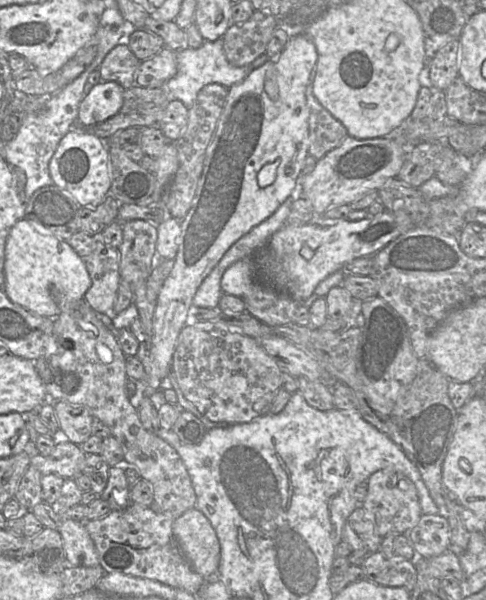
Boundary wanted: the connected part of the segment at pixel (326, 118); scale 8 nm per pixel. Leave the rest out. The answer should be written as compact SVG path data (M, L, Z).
M315 69L312 70L306 88L309 109L309 155L319 160L338 147L348 136L347 129L334 118L316 99L313 93Z

